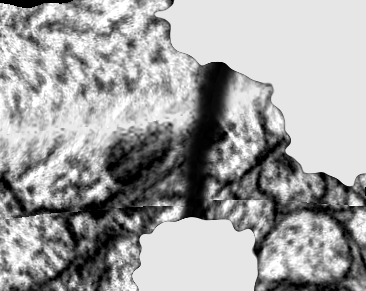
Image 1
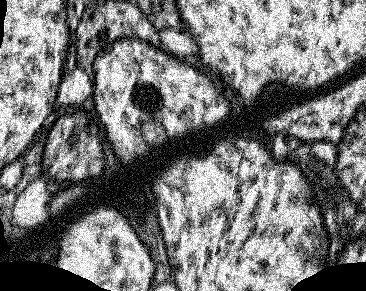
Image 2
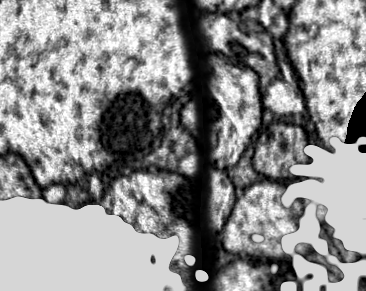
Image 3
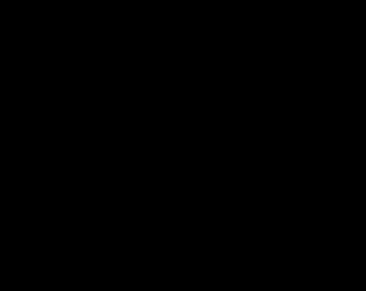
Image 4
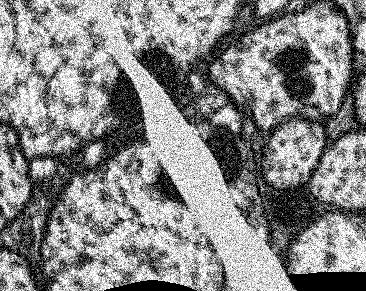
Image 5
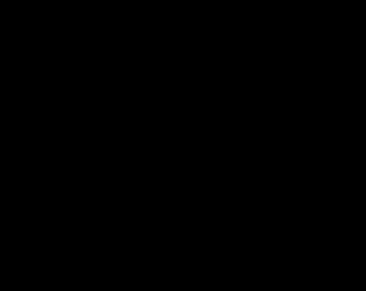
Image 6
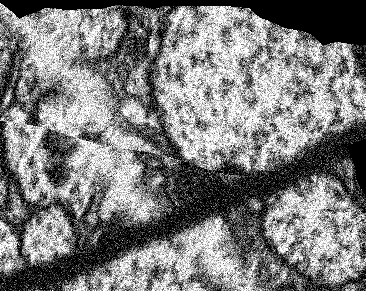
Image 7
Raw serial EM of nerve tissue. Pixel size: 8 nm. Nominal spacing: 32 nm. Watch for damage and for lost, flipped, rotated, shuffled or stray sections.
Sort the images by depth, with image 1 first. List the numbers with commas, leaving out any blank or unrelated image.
1, 2, 3, 7, 5

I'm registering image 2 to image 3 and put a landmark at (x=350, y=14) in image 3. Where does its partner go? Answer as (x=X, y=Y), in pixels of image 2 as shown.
(x=16, y=4)

